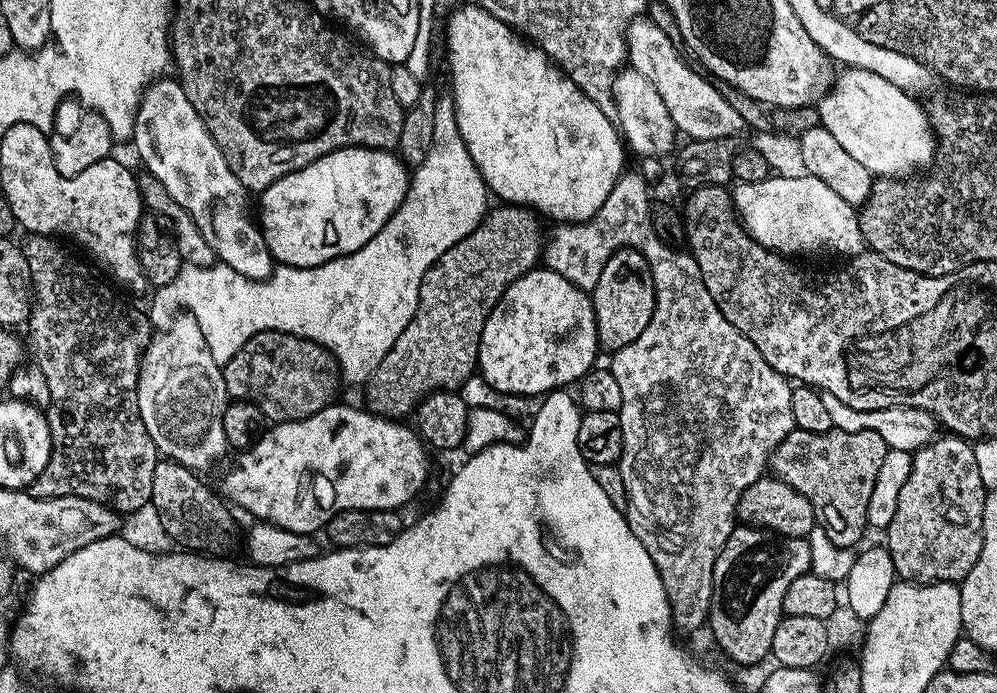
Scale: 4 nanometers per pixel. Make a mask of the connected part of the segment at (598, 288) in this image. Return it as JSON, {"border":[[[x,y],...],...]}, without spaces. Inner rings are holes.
{"border":[[[620,248],[603,261],[596,285],[590,288],[592,309],[596,319],[596,342],[608,354],[615,354],[622,346],[630,346],[646,326],[656,309],[656,287],[646,258],[633,248]]]}

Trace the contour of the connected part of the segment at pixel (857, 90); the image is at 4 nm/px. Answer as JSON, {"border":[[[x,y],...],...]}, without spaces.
{"border":[[[844,68],[841,73],[818,101],[819,127],[830,130],[834,139],[850,153],[850,158],[862,162],[862,166],[866,166],[873,177],[908,178],[915,168],[927,169],[937,155],[938,145],[925,105],[920,105],[919,99],[898,90],[898,86],[886,82],[886,78],[878,78],[878,74],[870,74],[868,70]]]}

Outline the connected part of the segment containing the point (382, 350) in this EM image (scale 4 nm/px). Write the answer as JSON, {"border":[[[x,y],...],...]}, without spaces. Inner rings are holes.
{"border":[[[437,126],[434,130],[434,146],[430,146],[426,158],[411,173],[408,192],[399,210],[386,222],[386,226],[382,226],[382,230],[378,230],[378,234],[374,234],[374,238],[370,238],[370,242],[366,242],[366,246],[349,256],[336,256],[322,266],[273,267],[272,275],[266,280],[251,280],[238,274],[238,270],[230,265],[219,262],[212,267],[181,267],[180,273],[170,283],[155,289],[155,323],[167,325],[181,310],[193,316],[202,330],[202,338],[206,338],[206,346],[210,346],[210,354],[214,354],[214,362],[221,366],[228,364],[230,358],[234,358],[234,354],[238,354],[238,350],[242,350],[242,346],[254,334],[289,332],[313,340],[335,356],[345,385],[363,385],[371,381],[374,370],[378,370],[378,362],[386,358],[390,346],[398,342],[398,334],[406,330],[410,318],[416,313],[416,302],[420,298],[426,270],[438,257],[446,254],[450,246],[469,236],[479,226],[489,211],[488,200],[489,190],[478,166],[474,166],[470,158],[470,150],[466,150],[466,142],[462,142],[462,134],[454,126]]]}

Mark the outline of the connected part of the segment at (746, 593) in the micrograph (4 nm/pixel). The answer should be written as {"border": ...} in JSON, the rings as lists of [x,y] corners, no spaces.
{"border":[[[737,526],[733,528],[722,554],[714,562],[714,582],[712,583],[712,605],[708,611],[707,627],[712,628],[716,644],[736,664],[756,664],[759,660],[768,660],[774,630],[778,630],[782,610],[782,598],[786,598],[786,589],[790,582],[810,570],[810,546],[807,539],[799,536],[779,536],[766,528],[755,526]]]}

